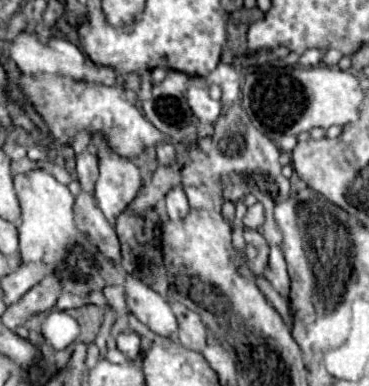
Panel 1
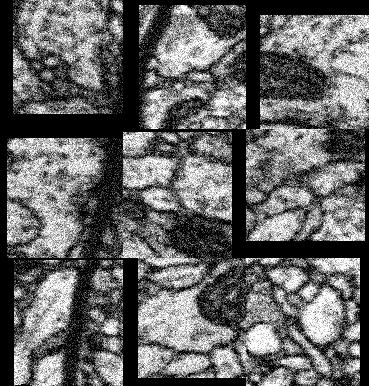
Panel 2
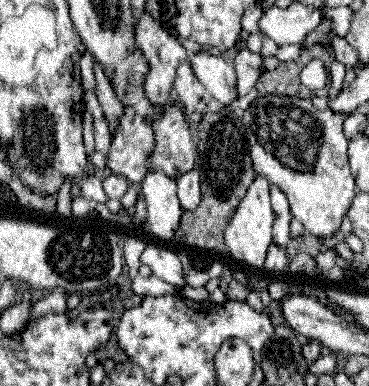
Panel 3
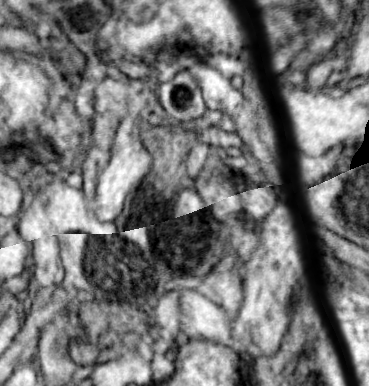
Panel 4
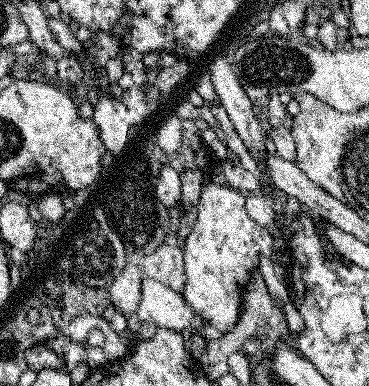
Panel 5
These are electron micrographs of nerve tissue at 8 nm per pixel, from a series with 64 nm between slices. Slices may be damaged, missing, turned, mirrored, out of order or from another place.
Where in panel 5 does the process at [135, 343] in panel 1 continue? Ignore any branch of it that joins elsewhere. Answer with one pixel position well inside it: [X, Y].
[126, 292]

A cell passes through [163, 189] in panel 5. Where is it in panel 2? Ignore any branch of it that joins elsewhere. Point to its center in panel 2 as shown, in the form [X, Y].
[157, 198]

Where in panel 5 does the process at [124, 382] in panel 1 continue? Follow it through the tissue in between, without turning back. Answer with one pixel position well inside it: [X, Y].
[57, 385]

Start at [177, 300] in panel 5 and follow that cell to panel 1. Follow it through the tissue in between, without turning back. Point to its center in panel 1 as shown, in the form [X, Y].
[146, 305]

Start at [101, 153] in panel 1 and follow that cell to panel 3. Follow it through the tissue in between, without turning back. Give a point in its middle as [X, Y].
[223, 153]

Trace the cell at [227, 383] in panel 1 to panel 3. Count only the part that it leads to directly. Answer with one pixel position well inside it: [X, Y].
[163, 52]

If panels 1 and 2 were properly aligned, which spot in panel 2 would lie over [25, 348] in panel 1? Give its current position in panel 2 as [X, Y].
[272, 381]

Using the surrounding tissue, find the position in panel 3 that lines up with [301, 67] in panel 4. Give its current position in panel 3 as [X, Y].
[24, 302]

